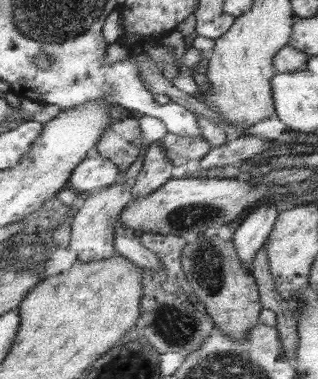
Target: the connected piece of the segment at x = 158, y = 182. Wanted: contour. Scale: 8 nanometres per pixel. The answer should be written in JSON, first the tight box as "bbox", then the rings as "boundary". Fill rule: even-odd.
{"bbox":[133,141,189,199],"boundary":[[[162,141],[150,145],[142,162],[144,167],[133,181],[133,199],[152,195],[156,189],[162,189],[170,179],[189,176],[189,167],[174,165],[162,147]]]}

